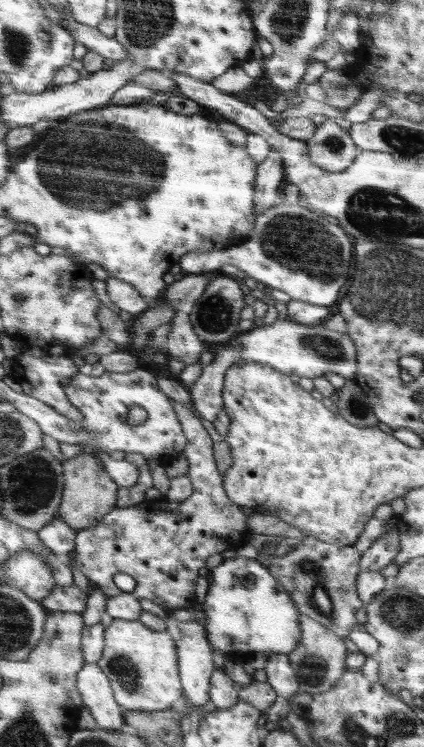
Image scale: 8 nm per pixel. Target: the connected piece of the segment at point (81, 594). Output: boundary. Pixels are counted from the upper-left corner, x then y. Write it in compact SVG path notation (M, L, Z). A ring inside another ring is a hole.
M72 583L70 586L54 587L42 604L49 611L82 614L87 607L87 598L86 591Z

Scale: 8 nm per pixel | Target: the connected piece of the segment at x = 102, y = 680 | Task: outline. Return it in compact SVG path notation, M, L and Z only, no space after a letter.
M97 663L84 664L77 672L76 686L97 727L120 731L126 710L116 702L110 681Z

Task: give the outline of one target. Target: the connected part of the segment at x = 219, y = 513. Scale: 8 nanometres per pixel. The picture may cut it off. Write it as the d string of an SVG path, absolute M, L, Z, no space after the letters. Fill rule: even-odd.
M172 401L172 409L178 417L178 423L186 437L188 446L183 455L188 460L189 470L186 475L192 481L194 492L182 502L168 501L164 508L159 507L158 500L144 500L131 507L114 507L96 526L84 528L75 533L76 557L72 564L82 571L90 581L90 587L103 590L108 596L116 596L118 588L112 578L118 572L130 574L136 581L136 586L131 592L137 599L146 598L164 608L168 613L184 607L192 607L197 603L195 584L199 579L198 570L206 566L206 560L212 554L225 550L238 549L242 544L249 542L252 531L247 527L249 511L234 504L225 493L223 475L220 474L212 454L214 443L202 420L192 410L184 408L180 402Z

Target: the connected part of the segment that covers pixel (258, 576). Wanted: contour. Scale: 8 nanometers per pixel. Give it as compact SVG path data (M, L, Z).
M237 555L222 561L209 576L213 580L202 604L207 616L204 628L209 645L220 650L223 658L242 664L242 661L250 662L257 652L262 652L266 658L273 654L288 656L297 647L301 613L266 567L256 559Z

